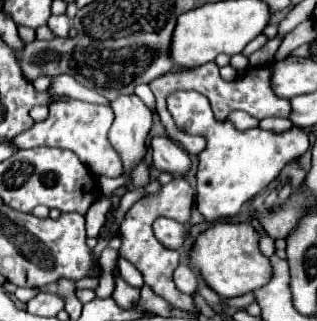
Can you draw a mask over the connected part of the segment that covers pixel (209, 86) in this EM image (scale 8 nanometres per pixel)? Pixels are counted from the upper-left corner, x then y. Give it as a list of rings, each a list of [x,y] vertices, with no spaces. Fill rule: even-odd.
[[[209,62],[209,64],[203,64],[203,66],[193,68],[193,70],[179,68],[175,74],[165,74],[165,76],[153,80],[149,86],[151,86],[151,90],[153,90],[155,98],[157,98],[157,114],[159,114],[161,122],[163,122],[163,126],[165,126],[167,136],[169,136],[171,140],[175,140],[180,146],[183,146],[183,148],[185,148],[189,154],[193,154],[193,156],[199,154],[199,152],[205,148],[205,138],[203,138],[203,136],[189,136],[189,134],[181,132],[181,130],[175,126],[175,122],[173,122],[173,118],[171,118],[167,106],[165,106],[165,98],[167,98],[169,92],[175,92],[175,90],[197,90],[197,92],[201,92],[201,94],[207,94],[207,98],[209,98],[209,102],[211,102],[211,108],[213,108],[213,114],[215,114],[217,120],[225,120],[231,110],[245,110],[247,114],[251,114],[251,116],[255,116],[255,118],[259,118],[259,120],[263,120],[263,118],[267,118],[267,116],[283,116],[283,118],[287,118],[289,112],[291,112],[289,100],[277,98],[277,96],[271,92],[271,88],[269,88],[269,66],[253,68],[253,70],[249,70],[243,78],[237,78],[237,80],[233,80],[233,82],[225,82],[225,80],[219,76],[219,66],[217,66],[215,62]]]

